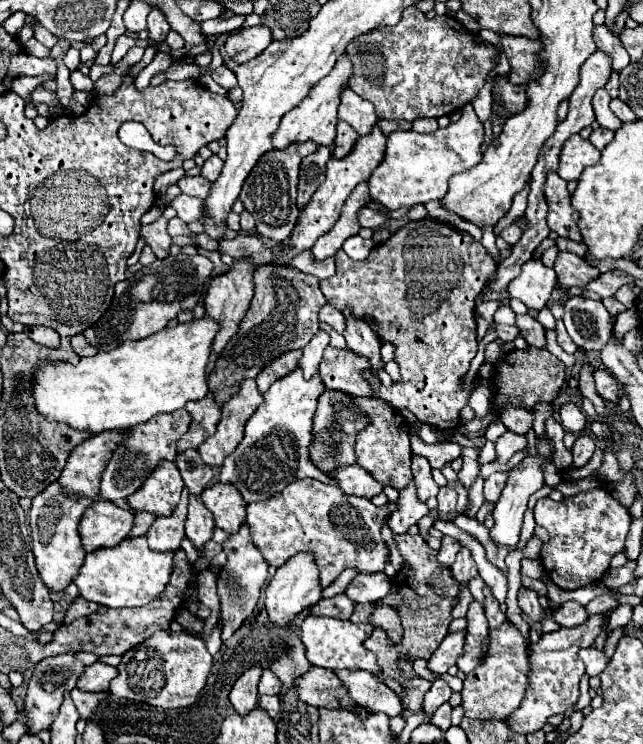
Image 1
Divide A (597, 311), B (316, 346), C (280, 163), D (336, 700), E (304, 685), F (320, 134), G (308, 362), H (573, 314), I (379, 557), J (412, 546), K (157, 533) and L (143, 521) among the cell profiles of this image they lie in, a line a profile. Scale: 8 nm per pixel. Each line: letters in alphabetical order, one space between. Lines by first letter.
A H
B G
C
D E
F
I
J
K
L

